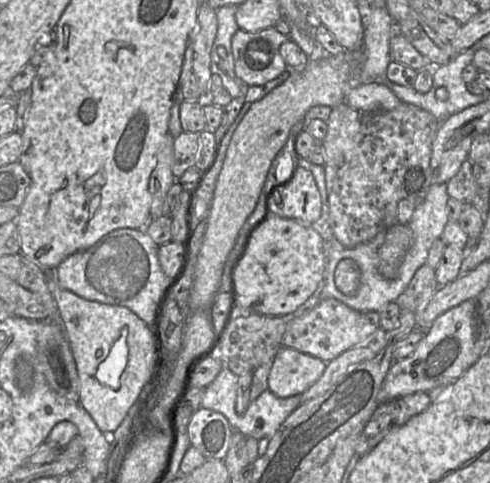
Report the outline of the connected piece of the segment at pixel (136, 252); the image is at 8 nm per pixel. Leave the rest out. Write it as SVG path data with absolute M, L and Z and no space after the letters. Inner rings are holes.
M117 229L90 248L68 256L52 270L53 279L87 300L126 307L153 328L160 304L172 285L160 267L157 248L144 230Z

